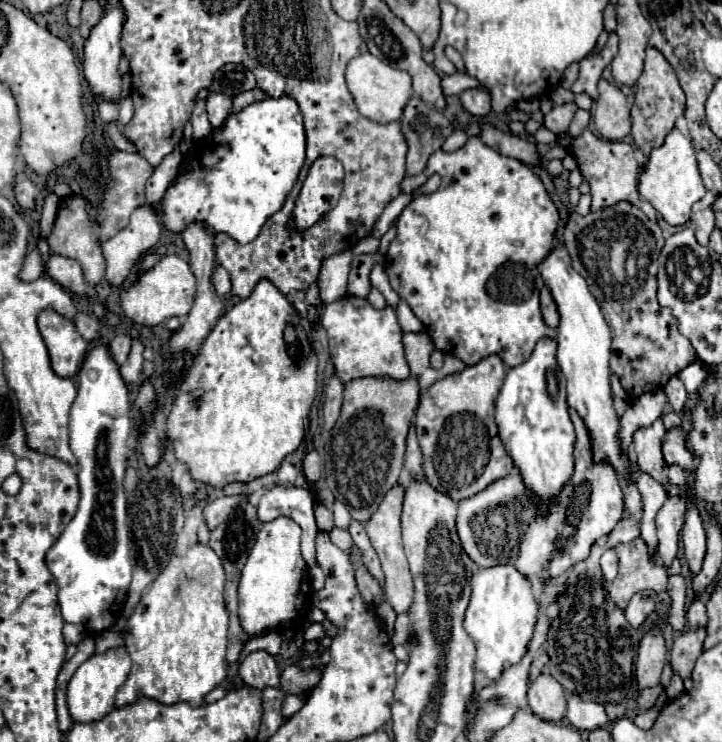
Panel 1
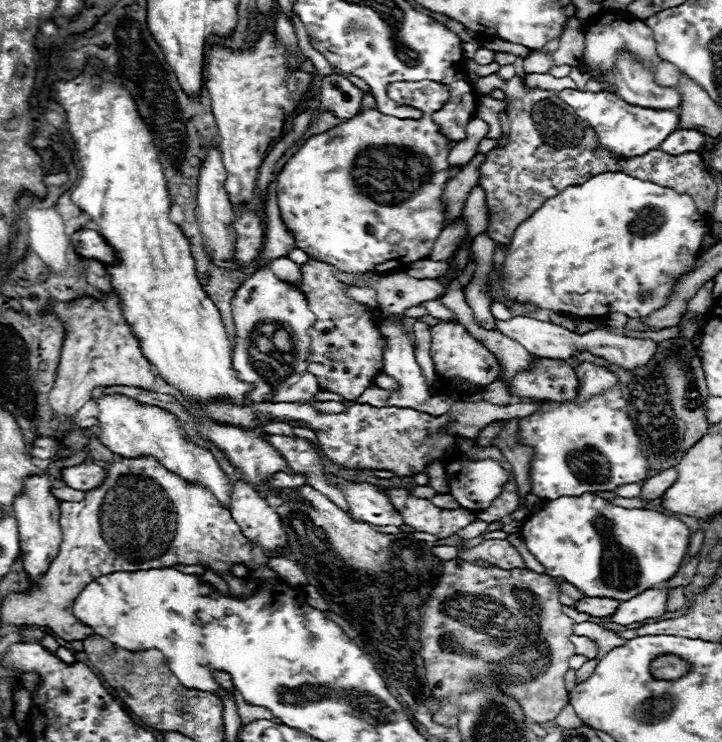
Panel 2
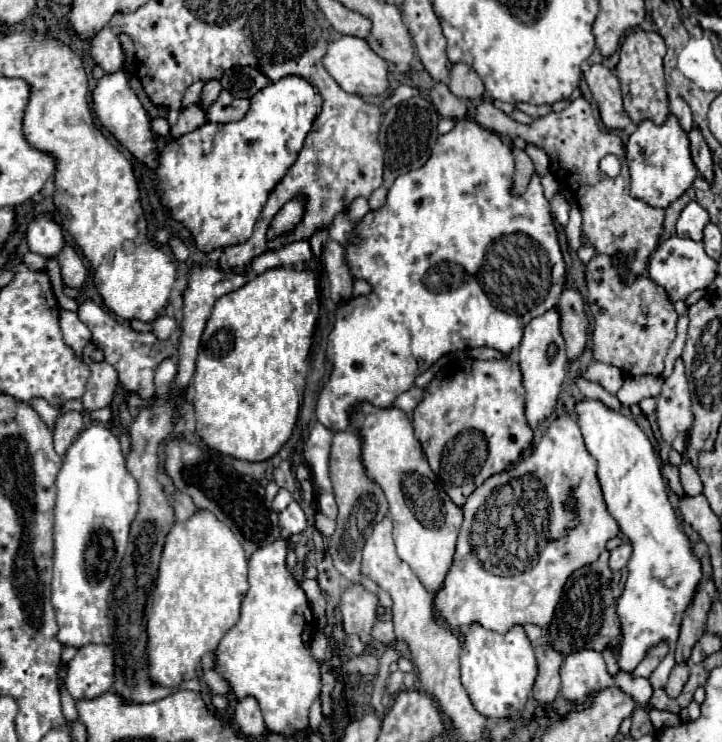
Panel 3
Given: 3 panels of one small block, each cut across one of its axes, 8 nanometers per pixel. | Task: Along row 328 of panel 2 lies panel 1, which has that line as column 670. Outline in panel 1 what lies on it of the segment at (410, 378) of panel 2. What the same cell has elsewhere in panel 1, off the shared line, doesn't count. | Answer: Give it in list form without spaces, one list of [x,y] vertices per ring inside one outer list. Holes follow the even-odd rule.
[[[672,378],[672,380],[664,386],[664,392],[666,392],[668,404],[674,408],[674,412],[682,412],[684,402],[686,402],[686,398],[688,398],[682,380],[680,380],[680,378]]]

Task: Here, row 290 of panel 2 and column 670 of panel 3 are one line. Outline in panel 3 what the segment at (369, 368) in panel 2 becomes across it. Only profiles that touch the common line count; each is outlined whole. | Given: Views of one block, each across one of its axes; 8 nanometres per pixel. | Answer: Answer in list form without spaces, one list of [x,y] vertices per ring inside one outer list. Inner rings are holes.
[[[594,254],[586,264],[586,288],[588,308],[594,316],[592,358],[620,368],[626,376],[660,376],[666,352],[676,338],[678,322],[674,304],[666,292],[644,274],[638,274],[636,280],[628,284],[628,272],[620,270],[620,254]]]

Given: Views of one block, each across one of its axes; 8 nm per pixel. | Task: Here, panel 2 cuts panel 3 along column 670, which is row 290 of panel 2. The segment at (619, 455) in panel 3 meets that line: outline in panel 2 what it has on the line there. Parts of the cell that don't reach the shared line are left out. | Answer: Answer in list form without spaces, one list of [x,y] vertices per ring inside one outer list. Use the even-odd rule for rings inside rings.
[[[624,172],[598,174],[586,184],[570,186],[546,200],[516,228],[506,248],[502,286],[508,300],[566,312],[576,318],[604,318],[612,312],[622,312],[628,318],[646,318],[666,304],[674,282],[694,268],[706,230],[706,220],[698,214],[690,196],[680,196],[672,188],[662,188]]]

